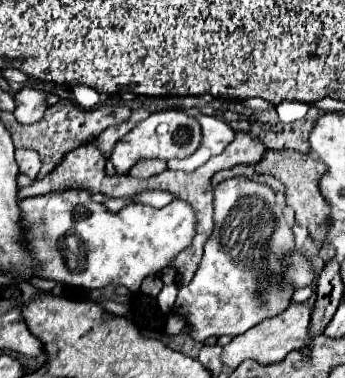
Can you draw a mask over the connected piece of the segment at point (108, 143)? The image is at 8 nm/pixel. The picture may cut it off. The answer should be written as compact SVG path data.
M128 119L128 121L124 121L124 123L116 125L116 127L104 129L104 131L98 135L98 139L96 139L96 141L98 141L98 149L102 151L102 155L108 157L110 151L112 151L112 147L114 147L114 143L116 143L120 137L124 137L132 127L136 127L136 123L134 123L132 119Z

